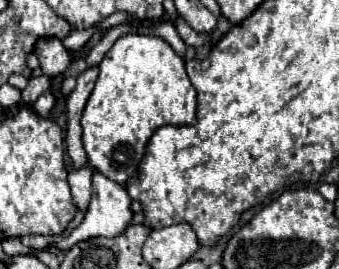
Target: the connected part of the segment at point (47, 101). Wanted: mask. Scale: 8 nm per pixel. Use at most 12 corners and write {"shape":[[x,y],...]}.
{"shape":[[44,93],[34,103],[34,111],[46,117],[54,105],[52,93]]}

